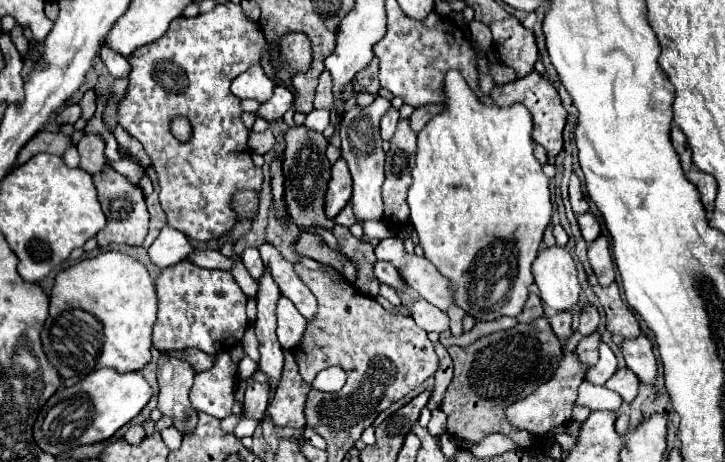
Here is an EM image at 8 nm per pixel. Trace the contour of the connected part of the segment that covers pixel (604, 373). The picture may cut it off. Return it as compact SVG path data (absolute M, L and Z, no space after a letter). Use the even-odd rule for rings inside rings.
M607 344L599 346L599 354L601 354L599 362L587 370L585 382L591 382L595 386L605 386L605 382L617 372L617 358Z

